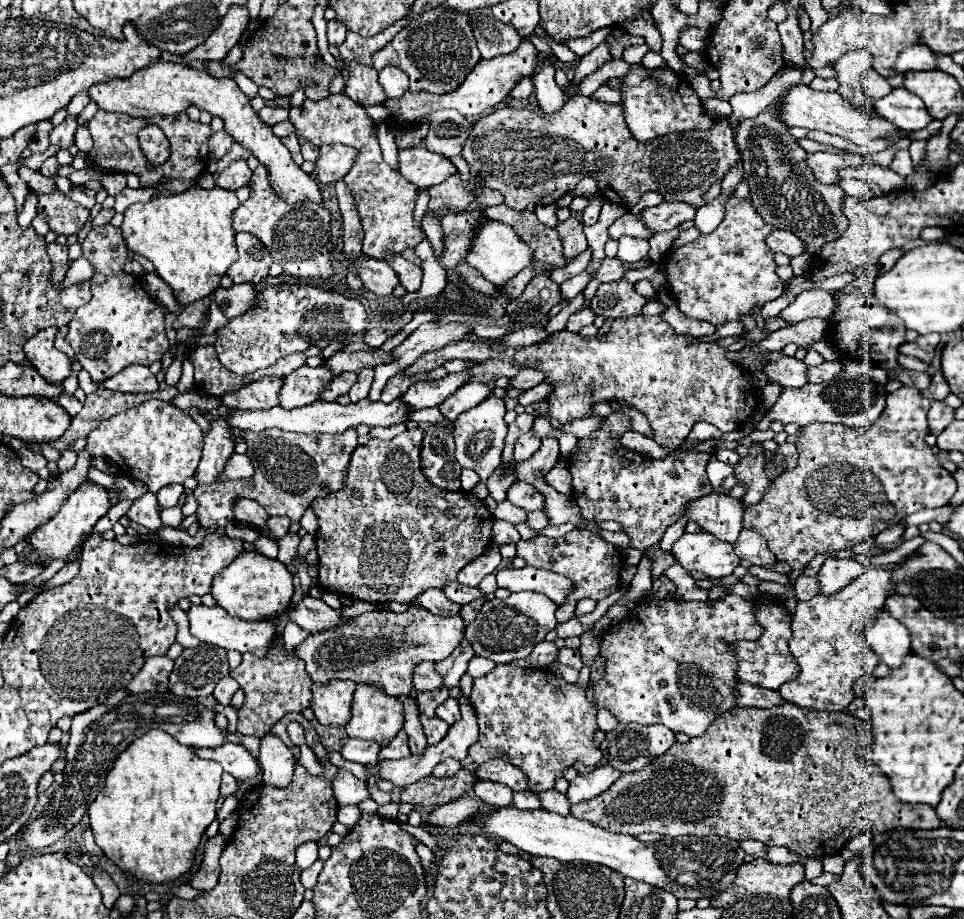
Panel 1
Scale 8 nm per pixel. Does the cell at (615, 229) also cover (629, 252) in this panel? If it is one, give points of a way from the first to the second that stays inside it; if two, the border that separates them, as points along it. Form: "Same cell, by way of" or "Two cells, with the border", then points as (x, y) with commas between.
Two cells, with the border (618, 241), (620, 238), (628, 236), (633, 236), (634, 238), (641, 238), (648, 241)

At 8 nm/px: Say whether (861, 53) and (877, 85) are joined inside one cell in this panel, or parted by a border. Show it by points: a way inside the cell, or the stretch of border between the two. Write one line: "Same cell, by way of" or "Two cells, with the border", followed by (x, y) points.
Two cells, with the border (872, 104), (871, 100), (867, 96), (865, 96), (864, 91), (860, 88), (860, 81), (861, 77), (864, 75), (864, 72), (871, 70), (873, 67)

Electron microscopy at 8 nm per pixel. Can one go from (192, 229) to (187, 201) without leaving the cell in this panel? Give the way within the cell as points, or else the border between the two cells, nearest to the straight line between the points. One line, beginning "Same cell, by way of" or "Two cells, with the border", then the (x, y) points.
Same cell, by way of (193, 208)

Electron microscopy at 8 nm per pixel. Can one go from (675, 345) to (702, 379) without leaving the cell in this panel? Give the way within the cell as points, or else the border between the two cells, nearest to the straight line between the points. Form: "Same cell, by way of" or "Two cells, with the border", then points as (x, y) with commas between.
Same cell, by way of (695, 374)

